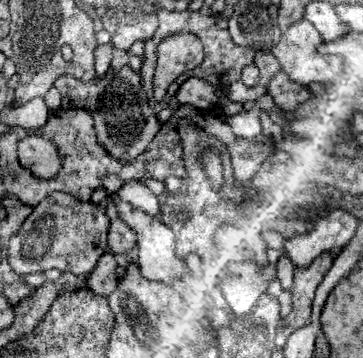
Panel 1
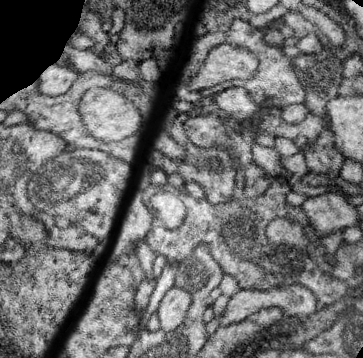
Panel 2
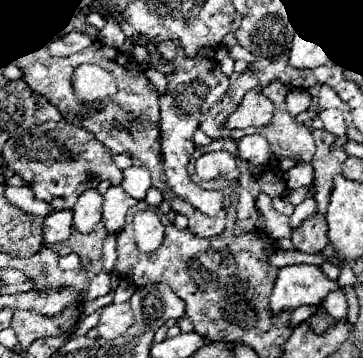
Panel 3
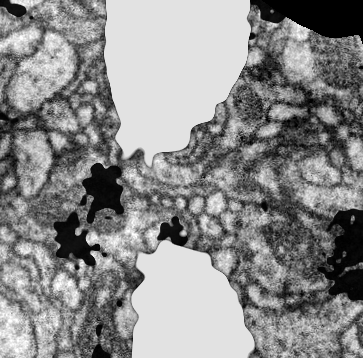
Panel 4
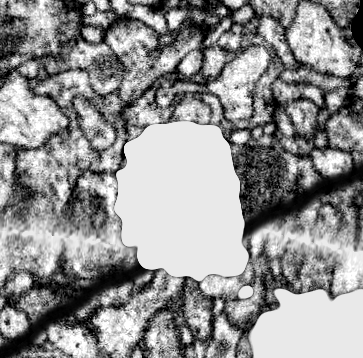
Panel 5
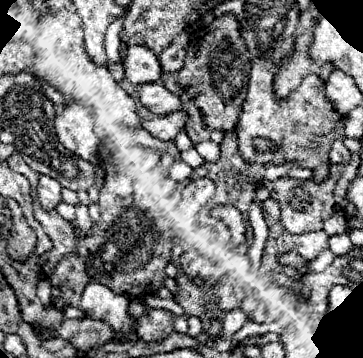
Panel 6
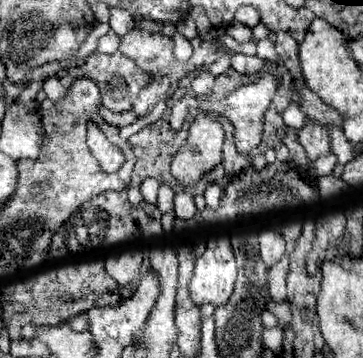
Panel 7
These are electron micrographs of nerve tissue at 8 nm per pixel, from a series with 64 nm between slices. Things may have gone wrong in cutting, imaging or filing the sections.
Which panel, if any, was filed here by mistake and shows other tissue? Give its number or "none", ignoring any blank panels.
none

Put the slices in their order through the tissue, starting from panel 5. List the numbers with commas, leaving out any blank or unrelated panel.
5, 7, 6, 4, 3, 2, 1

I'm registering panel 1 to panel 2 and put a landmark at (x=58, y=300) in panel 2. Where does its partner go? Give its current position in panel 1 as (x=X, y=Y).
(x=78, y=344)

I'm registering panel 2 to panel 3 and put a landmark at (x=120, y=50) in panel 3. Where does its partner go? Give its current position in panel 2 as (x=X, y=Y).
(x=126, y=68)

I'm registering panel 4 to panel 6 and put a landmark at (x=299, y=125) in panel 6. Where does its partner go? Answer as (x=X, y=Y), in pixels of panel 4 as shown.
(x=300, y=154)

